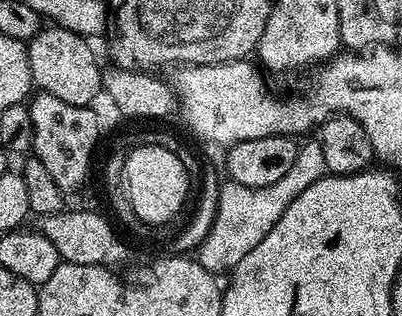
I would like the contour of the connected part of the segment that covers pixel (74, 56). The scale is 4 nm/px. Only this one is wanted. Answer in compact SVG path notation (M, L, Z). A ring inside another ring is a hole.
M46 25L36 37L32 37L26 44L28 53L28 65L33 86L41 94L60 97L60 101L68 101L68 105L80 105L89 107L95 101L97 95L103 94L102 72L98 67L98 59L94 51L89 47L83 36L75 31L69 31L66 27Z

